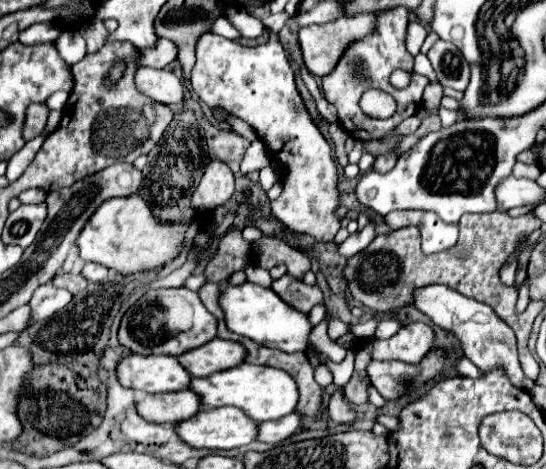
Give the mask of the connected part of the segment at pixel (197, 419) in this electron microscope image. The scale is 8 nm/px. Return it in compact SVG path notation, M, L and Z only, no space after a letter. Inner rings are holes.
M211 408L211 410L199 410L195 416L181 420L175 424L177 436L193 446L193 448L207 448L207 450L229 450L245 446L253 440L253 432L257 432L257 422L249 420L239 408Z

